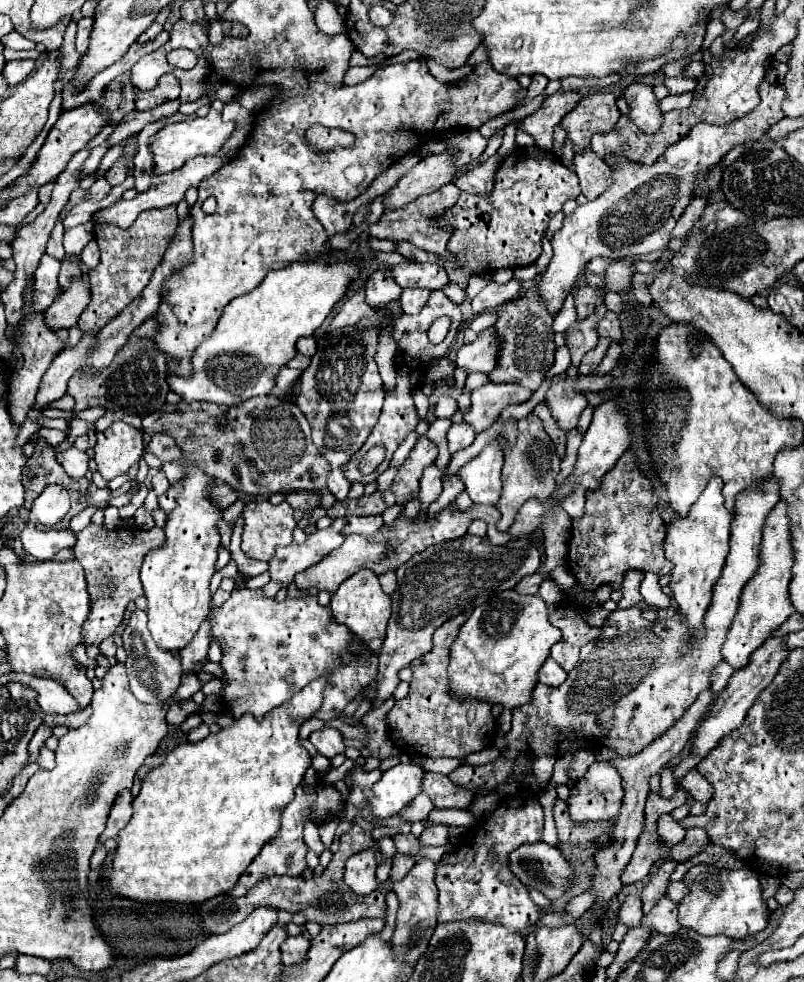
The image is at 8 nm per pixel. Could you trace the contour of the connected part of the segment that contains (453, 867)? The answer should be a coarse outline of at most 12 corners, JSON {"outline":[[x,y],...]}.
{"outline":[[506,795],[438,865],[438,923],[520,931],[544,913],[508,855],[540,841],[536,795]]}

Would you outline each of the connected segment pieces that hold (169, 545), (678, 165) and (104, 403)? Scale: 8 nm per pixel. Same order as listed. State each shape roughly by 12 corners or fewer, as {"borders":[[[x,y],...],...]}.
{"borders":[[[188,457],[166,545],[146,555],[148,629],[184,649],[210,613],[222,513]],[[784,87],[724,127],[698,123],[654,165],[614,161],[564,217],[538,293],[560,313],[594,257],[664,251],[698,171],[758,141]],[[144,321],[96,375],[76,373],[72,411],[146,417],[166,403],[166,357]]]}

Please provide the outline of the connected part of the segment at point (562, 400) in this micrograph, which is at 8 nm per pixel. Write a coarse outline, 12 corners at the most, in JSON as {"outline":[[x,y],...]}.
{"outline":[[568,367],[564,379],[544,397],[564,431],[576,429],[588,405],[574,391],[578,371]]}

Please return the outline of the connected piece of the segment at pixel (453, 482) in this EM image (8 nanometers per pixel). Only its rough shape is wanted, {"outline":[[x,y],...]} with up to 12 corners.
{"outline":[[458,475],[444,479],[444,491],[428,507],[434,517],[440,509],[456,499],[464,491],[464,483]]}

